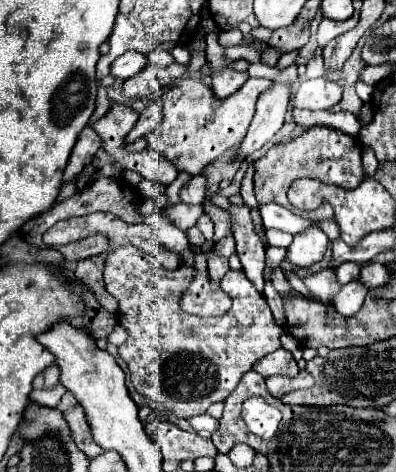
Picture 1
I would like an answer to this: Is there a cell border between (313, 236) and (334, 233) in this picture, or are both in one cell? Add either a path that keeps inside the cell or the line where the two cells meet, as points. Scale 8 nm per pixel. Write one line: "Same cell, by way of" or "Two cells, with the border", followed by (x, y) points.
Two cells, with the border (312, 225), (318, 225), (318, 227), (320, 227), (320, 229), (322, 229), (322, 231), (326, 233), (327, 237), (330, 239), (331, 242)

